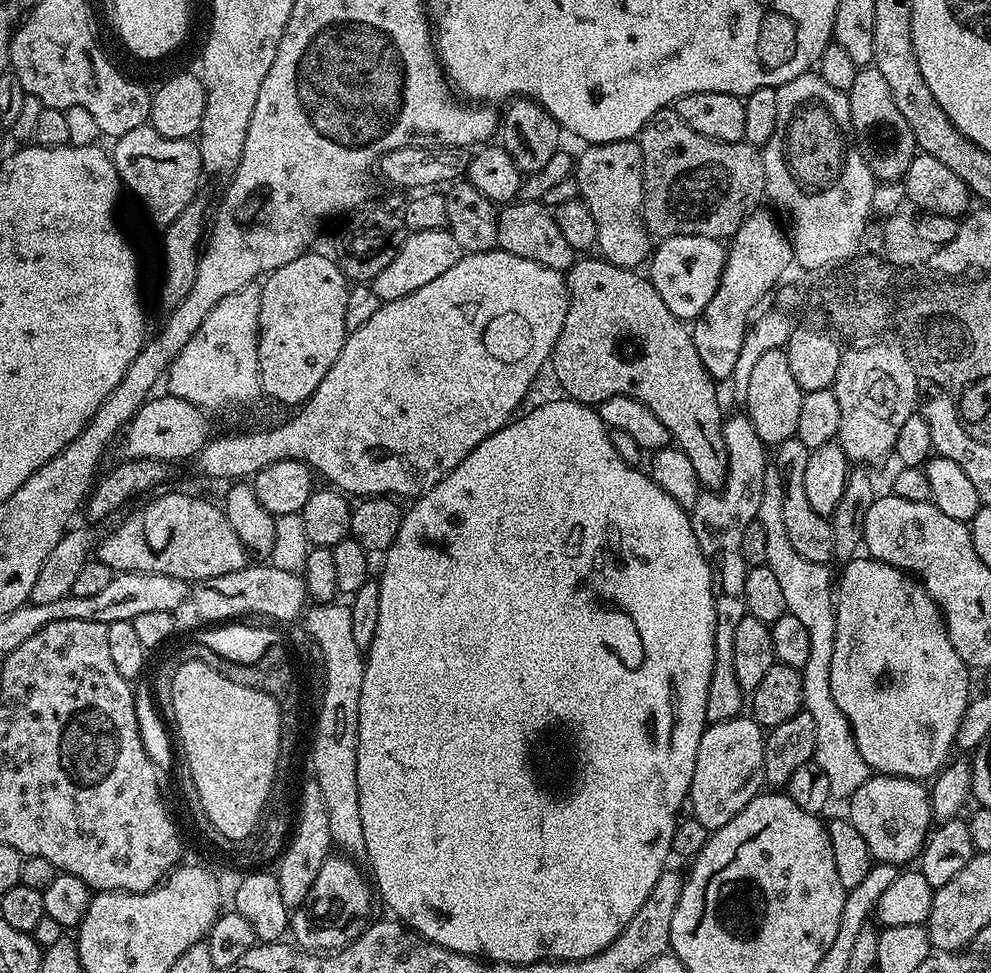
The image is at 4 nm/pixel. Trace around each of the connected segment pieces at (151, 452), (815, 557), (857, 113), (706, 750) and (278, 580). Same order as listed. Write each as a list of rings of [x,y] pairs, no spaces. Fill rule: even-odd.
[[[156,394],[149,398],[123,430],[123,455],[129,460],[191,461],[210,439],[209,417],[182,398],[171,394],[160,395]]]
[[[795,438],[775,445],[774,467],[781,475],[781,482],[784,484],[783,521],[786,522],[791,545],[802,554],[802,557],[808,562],[831,565],[834,560],[834,530],[831,529],[831,519],[814,514],[810,501],[806,499],[806,458],[809,451],[801,440]]]
[[[875,66],[857,67],[854,86],[849,88],[847,93],[854,139],[860,146],[866,166],[870,166],[877,181],[899,181],[918,154],[918,147],[914,131],[902,116],[902,110],[898,110],[898,102],[894,102],[890,86],[886,86],[886,78],[882,78],[882,74]]]
[[[741,714],[726,722],[708,724],[702,734],[702,742],[698,742],[698,758],[694,758],[694,778],[688,787],[688,800],[692,804],[691,819],[702,822],[710,830],[726,826],[730,818],[734,818],[751,802],[755,796],[761,795],[765,787],[764,778],[764,738],[766,732],[751,715]]]
[[[252,562],[242,570],[193,583],[190,588],[190,605],[202,619],[212,620],[208,622],[256,618],[252,616],[269,616],[272,620],[300,620],[309,600],[303,575],[276,569],[271,562]]]

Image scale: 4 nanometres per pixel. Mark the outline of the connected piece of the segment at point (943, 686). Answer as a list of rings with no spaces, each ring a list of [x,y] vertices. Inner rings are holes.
[[[855,558],[845,563],[842,568],[844,573],[840,578],[838,576],[838,591],[834,596],[836,637],[834,638],[834,658],[830,658],[830,694],[834,698],[834,702],[838,702],[838,710],[842,710],[842,714],[846,714],[852,727],[854,742],[858,746],[858,754],[862,754],[862,758],[873,773],[882,776],[905,776],[911,780],[924,782],[935,777],[949,763],[950,757],[953,755],[951,752],[954,752],[956,748],[956,735],[960,729],[962,718],[966,714],[966,706],[973,695],[972,684],[968,681],[970,669],[967,664],[962,662],[962,658],[958,658],[958,650],[954,650],[948,637],[948,627],[944,624],[944,615],[940,613],[940,607],[930,598],[930,594],[925,590],[923,584],[909,573],[903,572],[901,568],[884,564],[880,560],[863,559]]]

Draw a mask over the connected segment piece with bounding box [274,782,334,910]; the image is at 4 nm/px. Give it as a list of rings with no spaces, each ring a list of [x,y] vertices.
[[[308,782],[300,792],[300,813],[297,816],[295,813],[290,839],[274,868],[282,902],[286,902],[289,910],[300,907],[306,894],[310,892],[310,886],[314,886],[314,878],[318,878],[318,870],[322,870],[333,848],[330,814],[326,814],[326,798],[322,798],[322,790],[316,783]]]

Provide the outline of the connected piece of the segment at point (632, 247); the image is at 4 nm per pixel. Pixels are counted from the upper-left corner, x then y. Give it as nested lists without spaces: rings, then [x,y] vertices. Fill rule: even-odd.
[[[635,139],[590,144],[581,156],[574,160],[574,179],[578,182],[579,199],[594,214],[596,227],[596,248],[603,259],[619,268],[639,269],[640,263],[647,261],[654,251],[654,240],[644,222],[644,163],[642,150]]]

